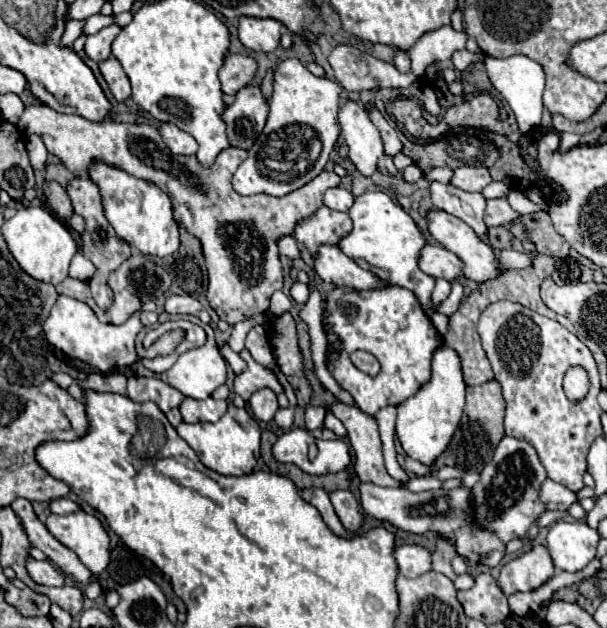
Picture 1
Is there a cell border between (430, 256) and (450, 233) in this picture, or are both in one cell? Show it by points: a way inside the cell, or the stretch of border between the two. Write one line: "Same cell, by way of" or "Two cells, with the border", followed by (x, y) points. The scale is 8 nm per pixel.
Two cells, with the border (438, 244), (456, 254), (464, 262), (464, 276)

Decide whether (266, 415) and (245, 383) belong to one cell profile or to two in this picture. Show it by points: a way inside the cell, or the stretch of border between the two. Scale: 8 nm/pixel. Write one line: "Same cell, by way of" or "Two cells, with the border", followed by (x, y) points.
Two cells, with the border (247, 402), (252, 397), (252, 394), (254, 394), (254, 392), (257, 392), (262, 388), (271, 388), (277, 395)

